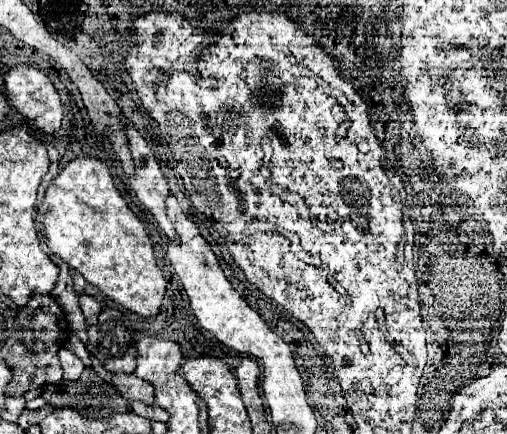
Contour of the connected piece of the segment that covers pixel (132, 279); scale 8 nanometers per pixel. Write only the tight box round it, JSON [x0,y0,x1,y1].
[37,156,167,316]

